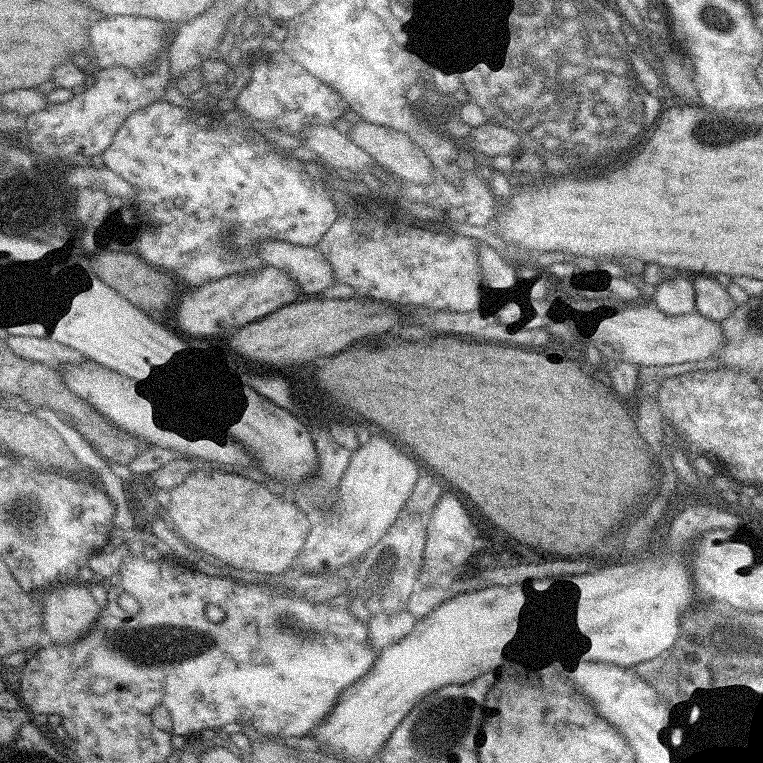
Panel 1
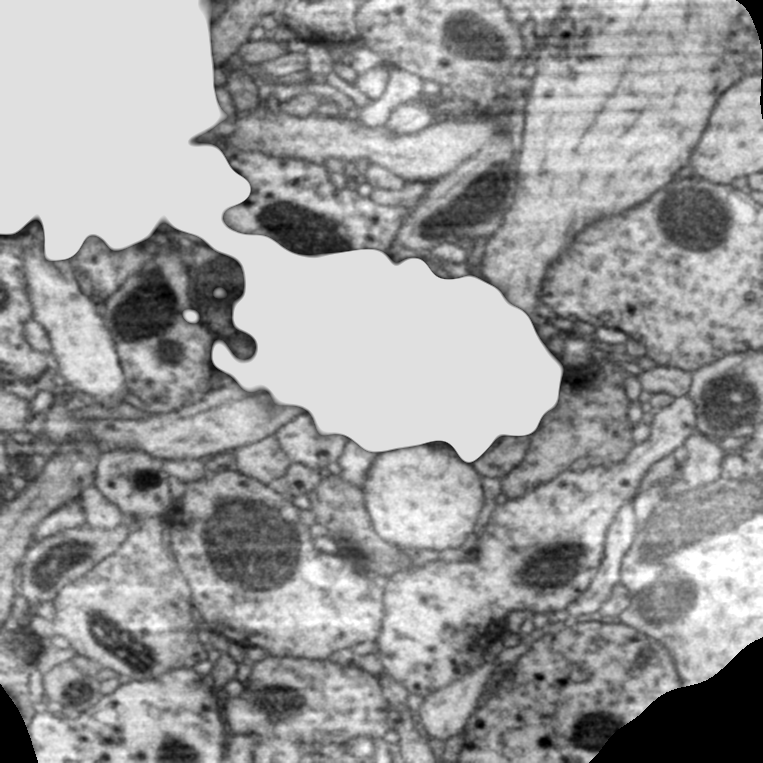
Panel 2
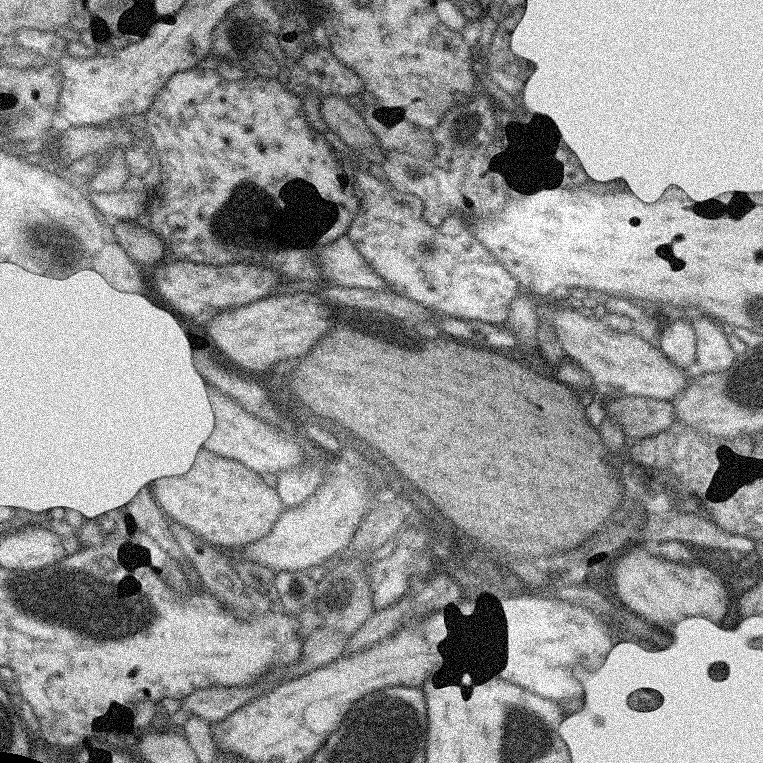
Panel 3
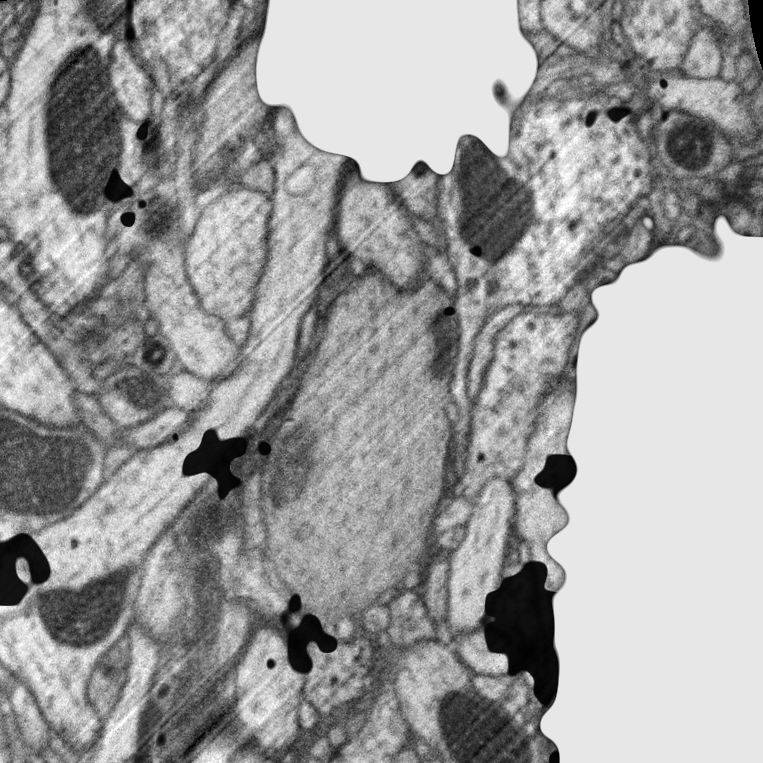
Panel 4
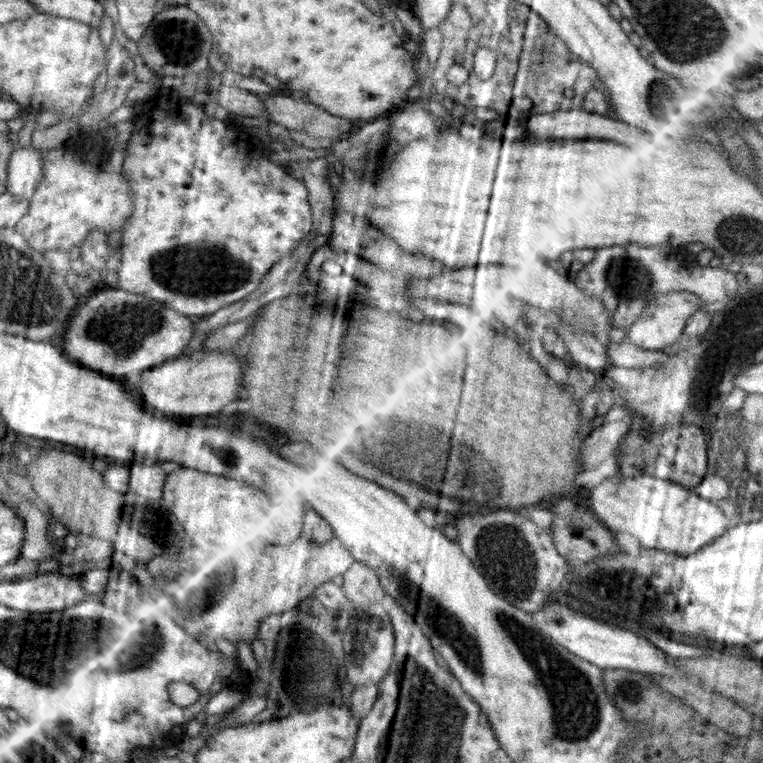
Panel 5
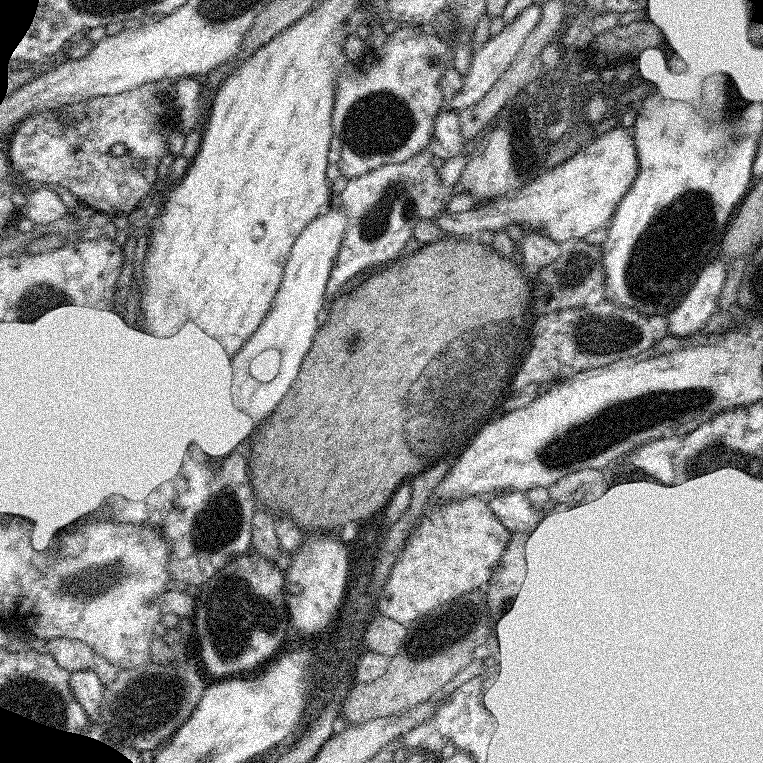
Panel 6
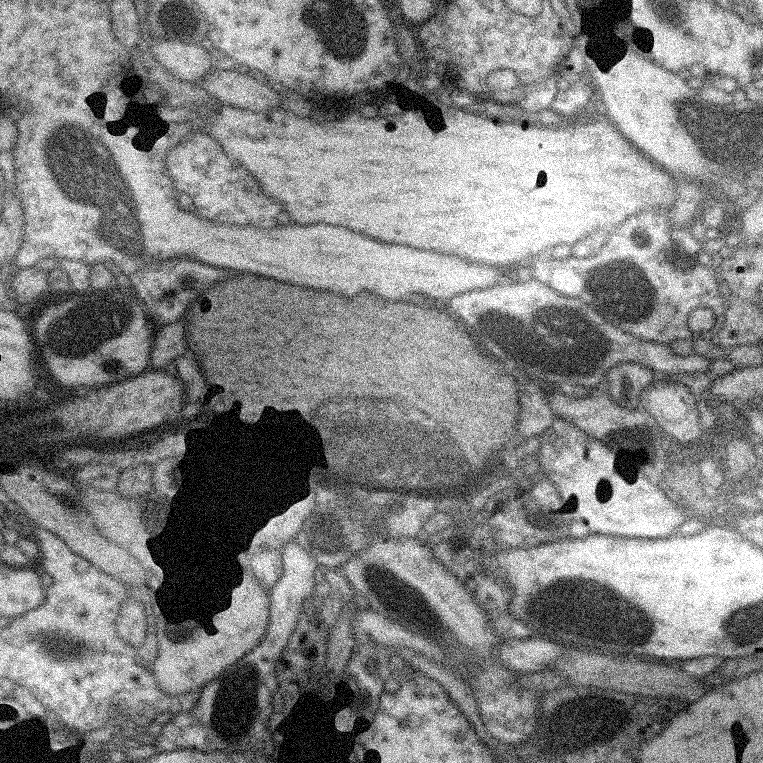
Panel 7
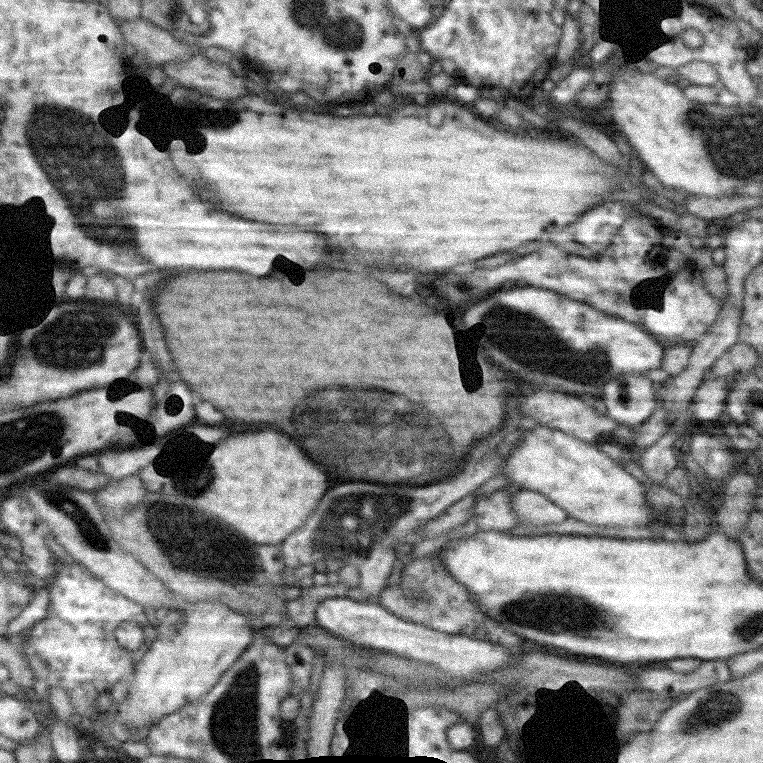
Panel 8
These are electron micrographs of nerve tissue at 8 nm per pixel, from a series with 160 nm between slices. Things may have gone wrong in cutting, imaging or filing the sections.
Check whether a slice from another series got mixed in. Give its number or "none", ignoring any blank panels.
2

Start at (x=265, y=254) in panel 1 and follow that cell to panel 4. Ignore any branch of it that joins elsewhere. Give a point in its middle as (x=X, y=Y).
(x=484, y=345)

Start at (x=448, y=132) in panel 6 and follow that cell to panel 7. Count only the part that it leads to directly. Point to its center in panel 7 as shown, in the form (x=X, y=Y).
(x=625, y=382)

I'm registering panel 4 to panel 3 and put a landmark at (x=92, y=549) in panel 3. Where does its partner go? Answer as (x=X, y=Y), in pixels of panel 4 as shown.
(x=140, y=150)

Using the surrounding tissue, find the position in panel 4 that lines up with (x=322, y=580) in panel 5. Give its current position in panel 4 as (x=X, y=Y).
(x=169, y=344)

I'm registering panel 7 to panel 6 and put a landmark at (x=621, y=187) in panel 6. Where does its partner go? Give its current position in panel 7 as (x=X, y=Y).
(x=647, y=538)

